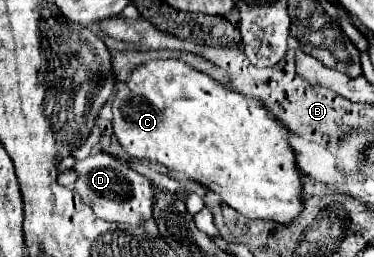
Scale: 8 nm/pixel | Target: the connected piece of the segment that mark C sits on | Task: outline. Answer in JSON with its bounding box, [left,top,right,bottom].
[113,59,305,225]

